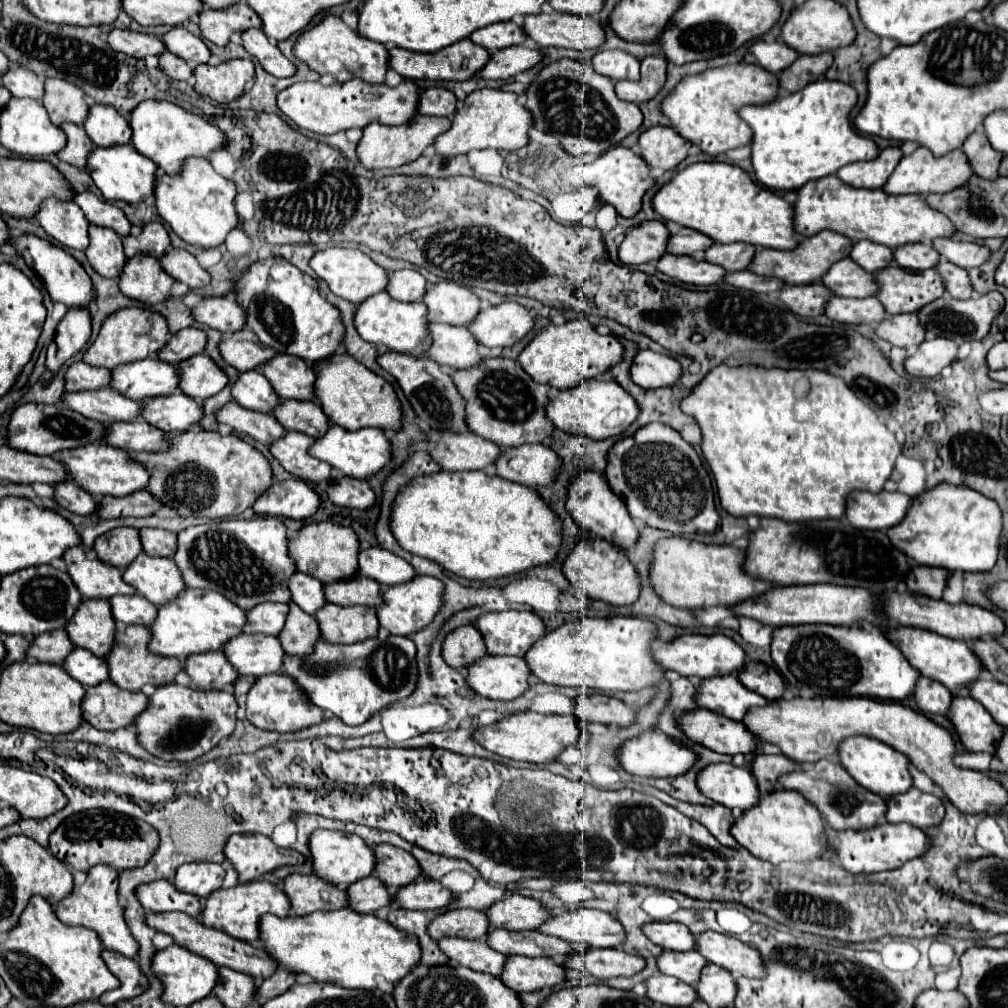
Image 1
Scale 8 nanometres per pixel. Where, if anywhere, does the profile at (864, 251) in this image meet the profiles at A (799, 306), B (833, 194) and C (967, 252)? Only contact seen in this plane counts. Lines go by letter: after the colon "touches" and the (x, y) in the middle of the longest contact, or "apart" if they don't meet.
A: apart
B: touches (874, 242)
C: apart

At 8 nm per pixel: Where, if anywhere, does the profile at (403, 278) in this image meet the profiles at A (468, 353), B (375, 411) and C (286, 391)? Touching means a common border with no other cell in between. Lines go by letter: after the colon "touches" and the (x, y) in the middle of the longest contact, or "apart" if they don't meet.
A: apart
B: apart
C: apart

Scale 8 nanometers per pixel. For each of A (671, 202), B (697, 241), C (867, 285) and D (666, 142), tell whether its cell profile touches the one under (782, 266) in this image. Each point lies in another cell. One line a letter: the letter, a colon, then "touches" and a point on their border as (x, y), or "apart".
A: touches (780, 248)
B: apart
C: touches (832, 263)
D: apart

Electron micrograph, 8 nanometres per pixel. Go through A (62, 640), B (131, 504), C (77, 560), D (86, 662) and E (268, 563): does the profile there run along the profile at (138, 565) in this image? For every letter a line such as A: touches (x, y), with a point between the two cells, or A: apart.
A: apart
B: apart
C: touches (127, 582)
D: apart
E: touches (181, 572)

